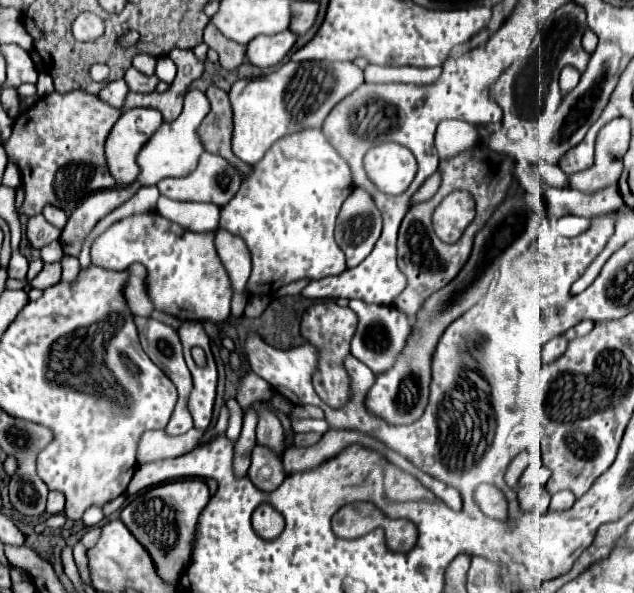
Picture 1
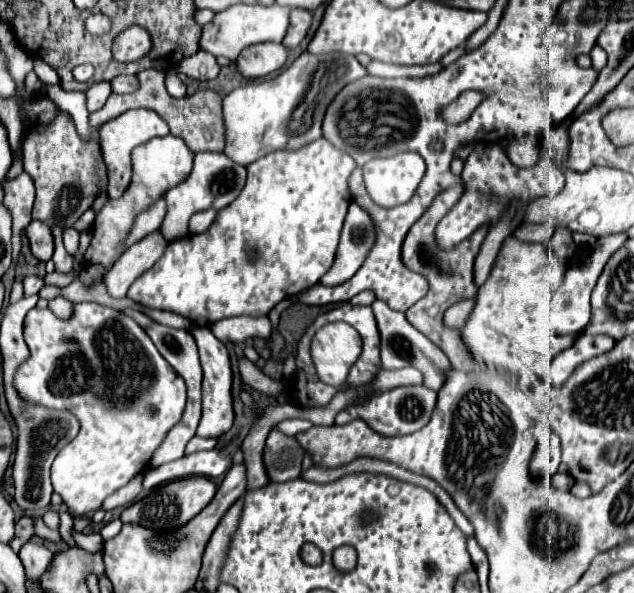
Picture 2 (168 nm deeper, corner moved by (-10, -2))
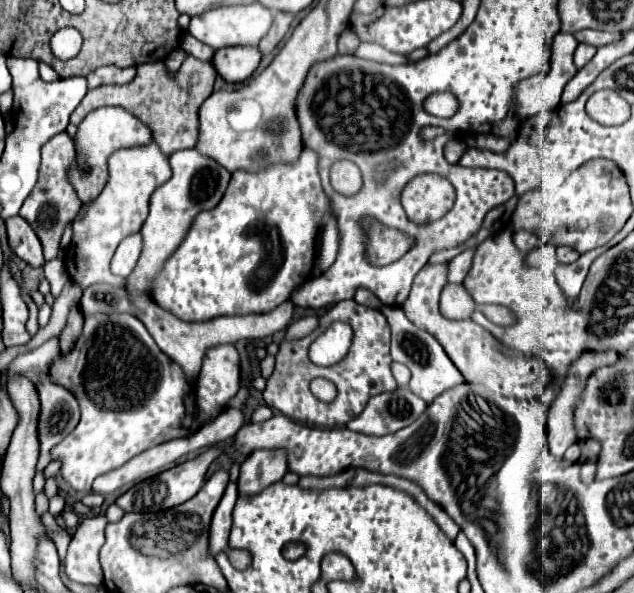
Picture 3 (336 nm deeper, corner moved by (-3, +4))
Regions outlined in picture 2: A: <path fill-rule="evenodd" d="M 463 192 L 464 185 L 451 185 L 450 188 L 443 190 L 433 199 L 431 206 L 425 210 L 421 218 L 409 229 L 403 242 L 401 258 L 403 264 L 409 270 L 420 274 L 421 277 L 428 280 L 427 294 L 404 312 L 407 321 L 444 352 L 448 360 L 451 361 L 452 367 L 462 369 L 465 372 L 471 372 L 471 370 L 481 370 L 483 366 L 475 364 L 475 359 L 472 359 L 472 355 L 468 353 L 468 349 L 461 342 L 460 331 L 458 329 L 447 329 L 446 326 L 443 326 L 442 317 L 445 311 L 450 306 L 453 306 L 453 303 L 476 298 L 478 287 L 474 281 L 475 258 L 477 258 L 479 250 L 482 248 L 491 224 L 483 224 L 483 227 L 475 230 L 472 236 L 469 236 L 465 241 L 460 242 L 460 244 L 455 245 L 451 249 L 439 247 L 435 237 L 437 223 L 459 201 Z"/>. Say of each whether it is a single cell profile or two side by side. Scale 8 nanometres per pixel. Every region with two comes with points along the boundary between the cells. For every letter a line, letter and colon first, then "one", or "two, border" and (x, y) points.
A: one

